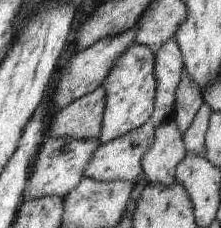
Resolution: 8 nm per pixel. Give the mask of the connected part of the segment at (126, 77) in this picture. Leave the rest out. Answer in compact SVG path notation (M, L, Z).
M131 44L118 63L112 67L101 87L106 89L106 107L102 119L102 132L98 137L101 144L123 137L151 120L156 97L156 77L154 77L155 49L146 45Z

